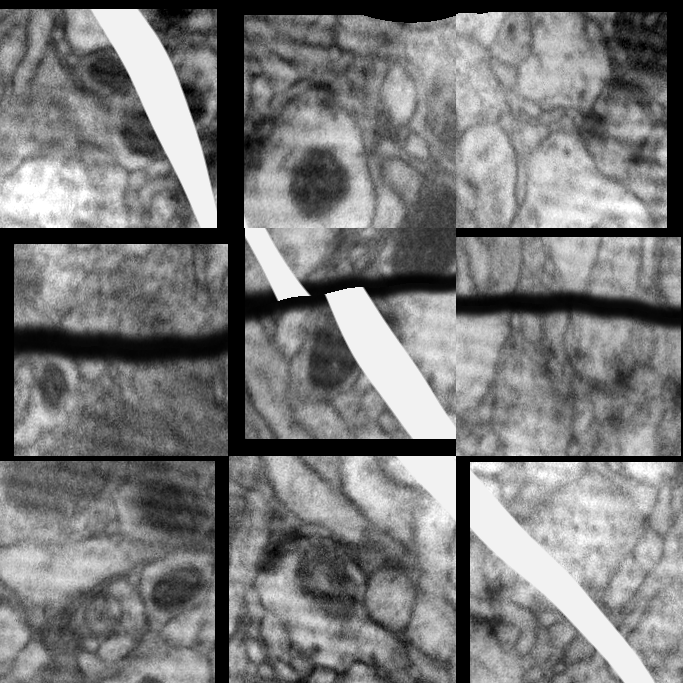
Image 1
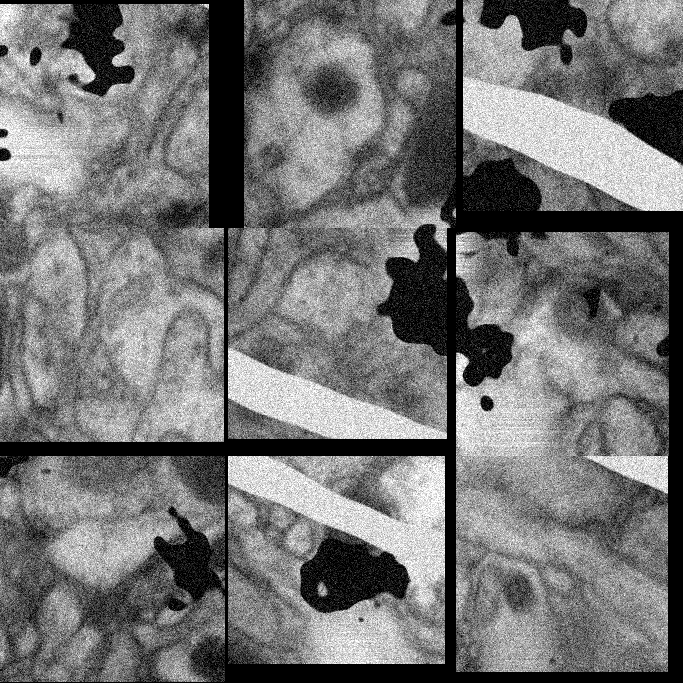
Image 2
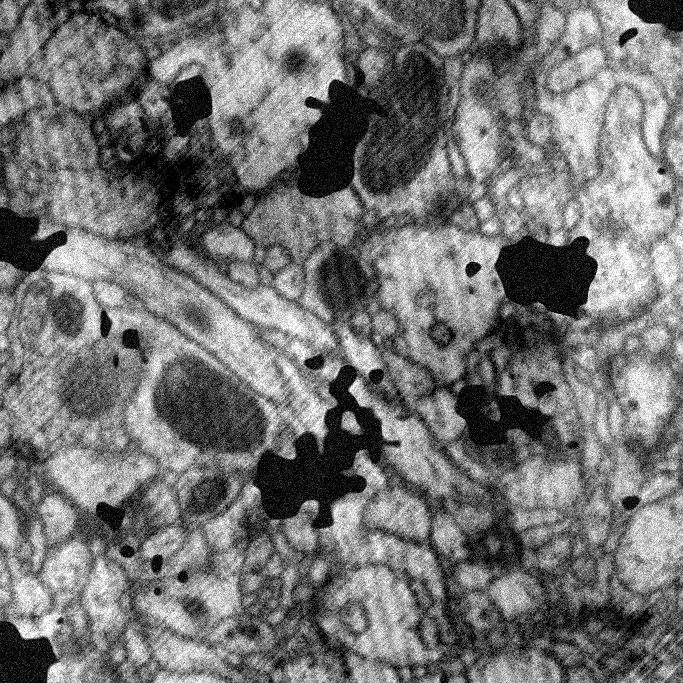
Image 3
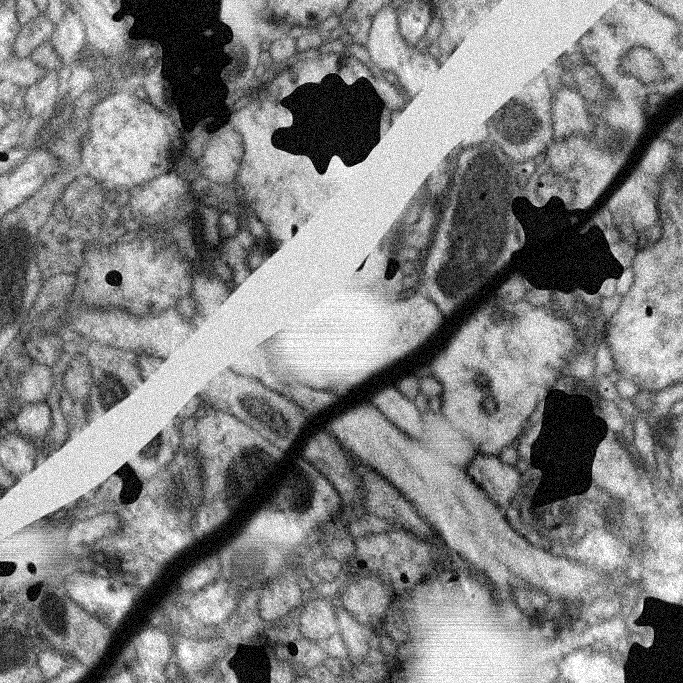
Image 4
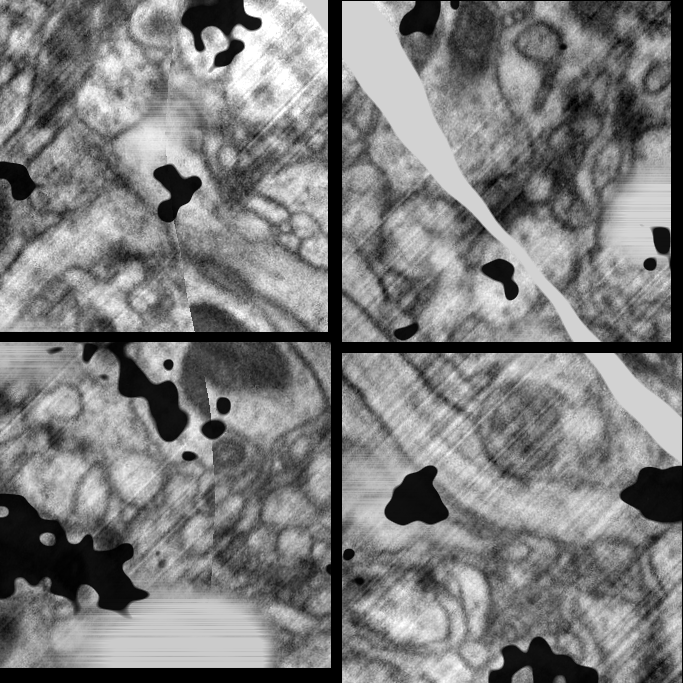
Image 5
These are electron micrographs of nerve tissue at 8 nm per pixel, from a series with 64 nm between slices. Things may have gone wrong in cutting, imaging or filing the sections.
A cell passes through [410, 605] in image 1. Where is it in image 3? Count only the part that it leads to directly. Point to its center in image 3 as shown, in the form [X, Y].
[394, 510]

